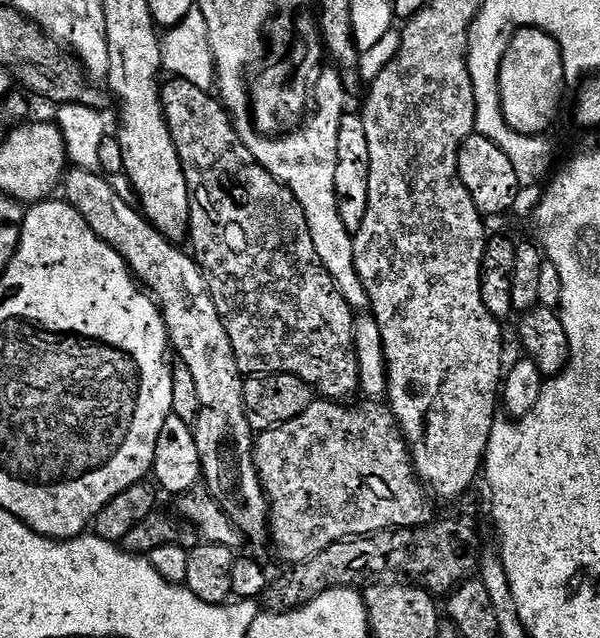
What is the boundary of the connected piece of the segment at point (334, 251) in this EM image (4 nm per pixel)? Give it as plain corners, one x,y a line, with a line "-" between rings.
335,68
324,69
313,91
313,113
302,126
286,136
255,136
255,139
250,139
249,145
260,167
288,186
301,204
307,217
309,232
313,236
313,248
317,248
317,256
321,256
321,267
333,283
334,289
341,292
343,299
354,311
363,312
369,307
369,298
354,268
354,237
341,220
335,195
337,132
341,128
343,115
349,110
347,101
349,95
343,86
340,71

